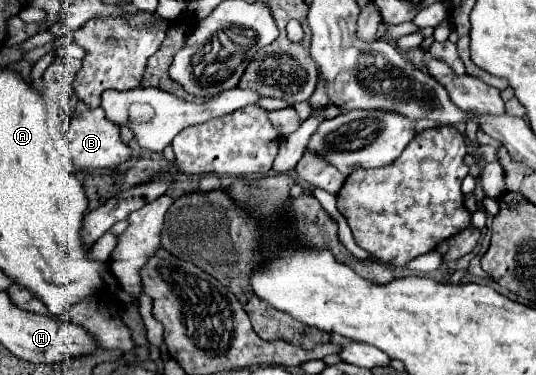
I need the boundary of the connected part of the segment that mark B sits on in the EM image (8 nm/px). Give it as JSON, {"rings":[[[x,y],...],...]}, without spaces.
{"rings":[[[88,108],[82,110],[78,118],[72,120],[70,128],[64,134],[68,146],[70,146],[70,158],[78,170],[86,168],[110,168],[110,166],[120,166],[132,158],[132,148],[122,142],[120,138],[120,126],[112,124],[102,108]]]}

